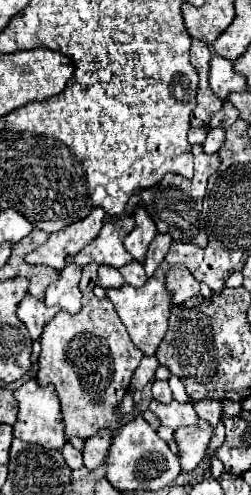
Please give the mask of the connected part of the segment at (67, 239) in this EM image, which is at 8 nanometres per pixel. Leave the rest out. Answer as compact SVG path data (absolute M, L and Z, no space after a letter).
M97 207L91 211L91 215L87 215L85 219L65 227L63 231L51 233L47 243L41 245L39 249L31 251L25 261L31 265L49 265L57 271L63 269L63 265L67 263L65 259L79 253L85 245L89 245L91 241L95 241L95 237L99 235L101 227L103 227L103 219L105 219L105 211L101 207Z

